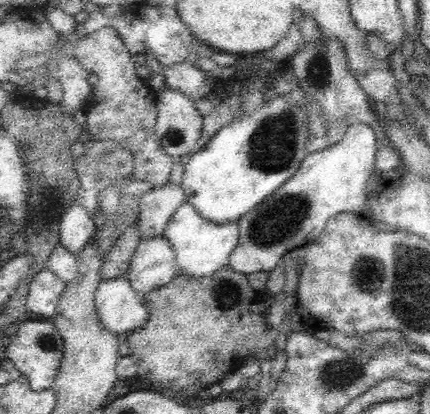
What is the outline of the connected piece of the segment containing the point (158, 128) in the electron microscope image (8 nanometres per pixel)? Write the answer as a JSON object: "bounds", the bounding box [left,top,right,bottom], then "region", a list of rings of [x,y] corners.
{"bounds":[154,87,204,163],"region":[[[166,87],[156,93],[155,100],[157,120],[154,132],[158,137],[159,145],[166,154],[171,156],[174,163],[184,161],[201,139],[204,126],[203,116],[194,107],[194,101],[188,98],[184,92],[178,92]]]}

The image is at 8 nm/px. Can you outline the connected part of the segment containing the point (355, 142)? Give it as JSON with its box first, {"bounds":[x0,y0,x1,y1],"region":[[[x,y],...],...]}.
{"bounds":[227,122,380,275],"region":[[[358,122],[349,124],[342,140],[336,144],[328,145],[318,152],[310,151],[302,160],[298,170],[280,188],[277,188],[273,195],[238,220],[239,242],[230,254],[227,267],[243,275],[261,271],[270,273],[294,248],[304,247],[318,240],[329,220],[334,219],[334,216],[363,210],[368,204],[366,194],[368,180],[376,169],[375,156],[378,144],[380,144],[379,137],[376,136],[375,130],[368,124]]]}

